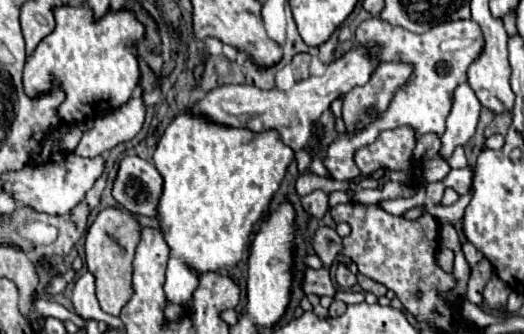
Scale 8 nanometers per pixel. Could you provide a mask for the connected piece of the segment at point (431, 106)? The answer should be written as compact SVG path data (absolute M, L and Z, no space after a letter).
M372 17L358 25L356 43L364 49L378 47L376 59L382 63L410 63L414 71L408 77L406 85L394 91L388 109L380 113L376 121L372 121L372 125L364 129L364 133L356 133L352 141L344 141L344 137L340 137L340 141L328 147L328 167L336 181L362 177L360 169L354 163L354 153L360 147L372 143L386 129L412 127L416 139L424 133L436 133L438 137L442 137L446 117L450 115L450 109L452 109L454 89L466 81L466 69L480 55L480 45L484 41L480 41L480 27L472 19L436 25L436 29L430 29L428 33L418 35L418 33L408 33L406 29L394 27L378 17Z

